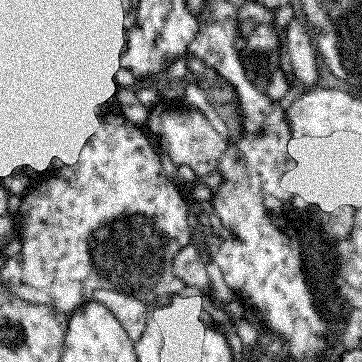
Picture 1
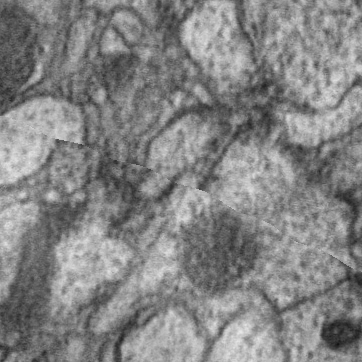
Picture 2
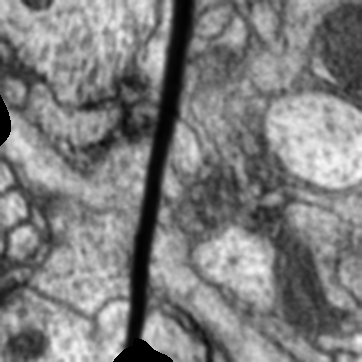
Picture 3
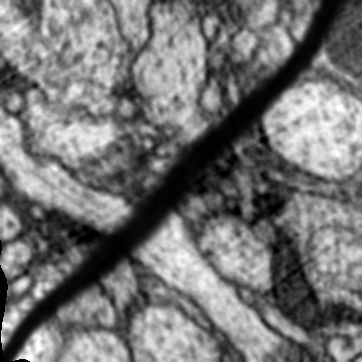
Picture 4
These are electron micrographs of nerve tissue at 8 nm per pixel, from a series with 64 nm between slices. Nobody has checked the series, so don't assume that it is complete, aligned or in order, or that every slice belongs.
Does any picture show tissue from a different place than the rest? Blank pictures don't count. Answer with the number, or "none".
none

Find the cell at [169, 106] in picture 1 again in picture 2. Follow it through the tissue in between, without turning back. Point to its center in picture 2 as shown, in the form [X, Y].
[186, 139]

